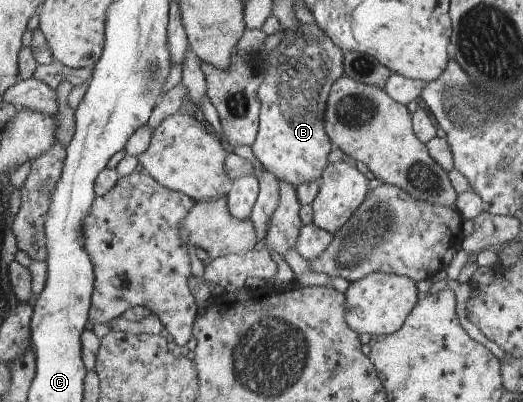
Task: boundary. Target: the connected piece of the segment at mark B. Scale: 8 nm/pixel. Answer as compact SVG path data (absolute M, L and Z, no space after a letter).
M282 19L282 29L276 32L276 48L271 60L273 69L259 89L262 104L257 140L251 145L254 155L282 182L290 182L296 187L306 182L319 181L330 165L328 155L335 145L326 129L326 110L329 93L334 83L346 75L346 52L338 47L320 27L317 19Z

